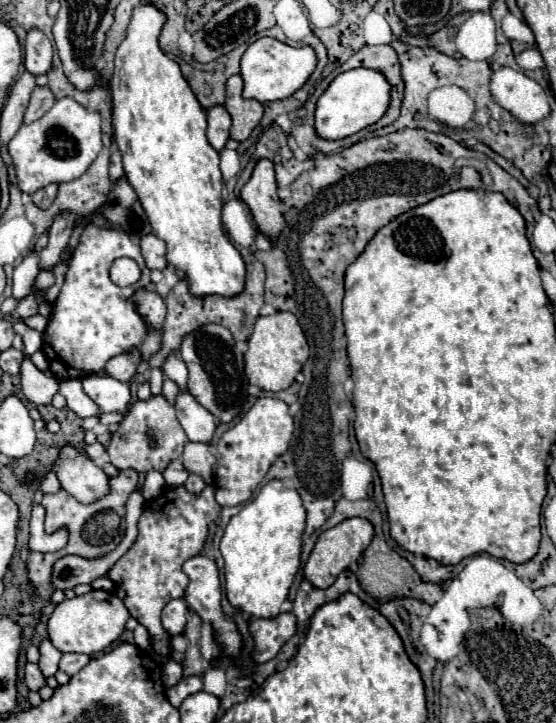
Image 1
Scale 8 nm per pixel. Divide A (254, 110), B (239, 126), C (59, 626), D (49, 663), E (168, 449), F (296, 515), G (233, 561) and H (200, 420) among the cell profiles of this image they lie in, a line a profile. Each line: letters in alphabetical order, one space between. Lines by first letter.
A B
C
D
E
F G
H

